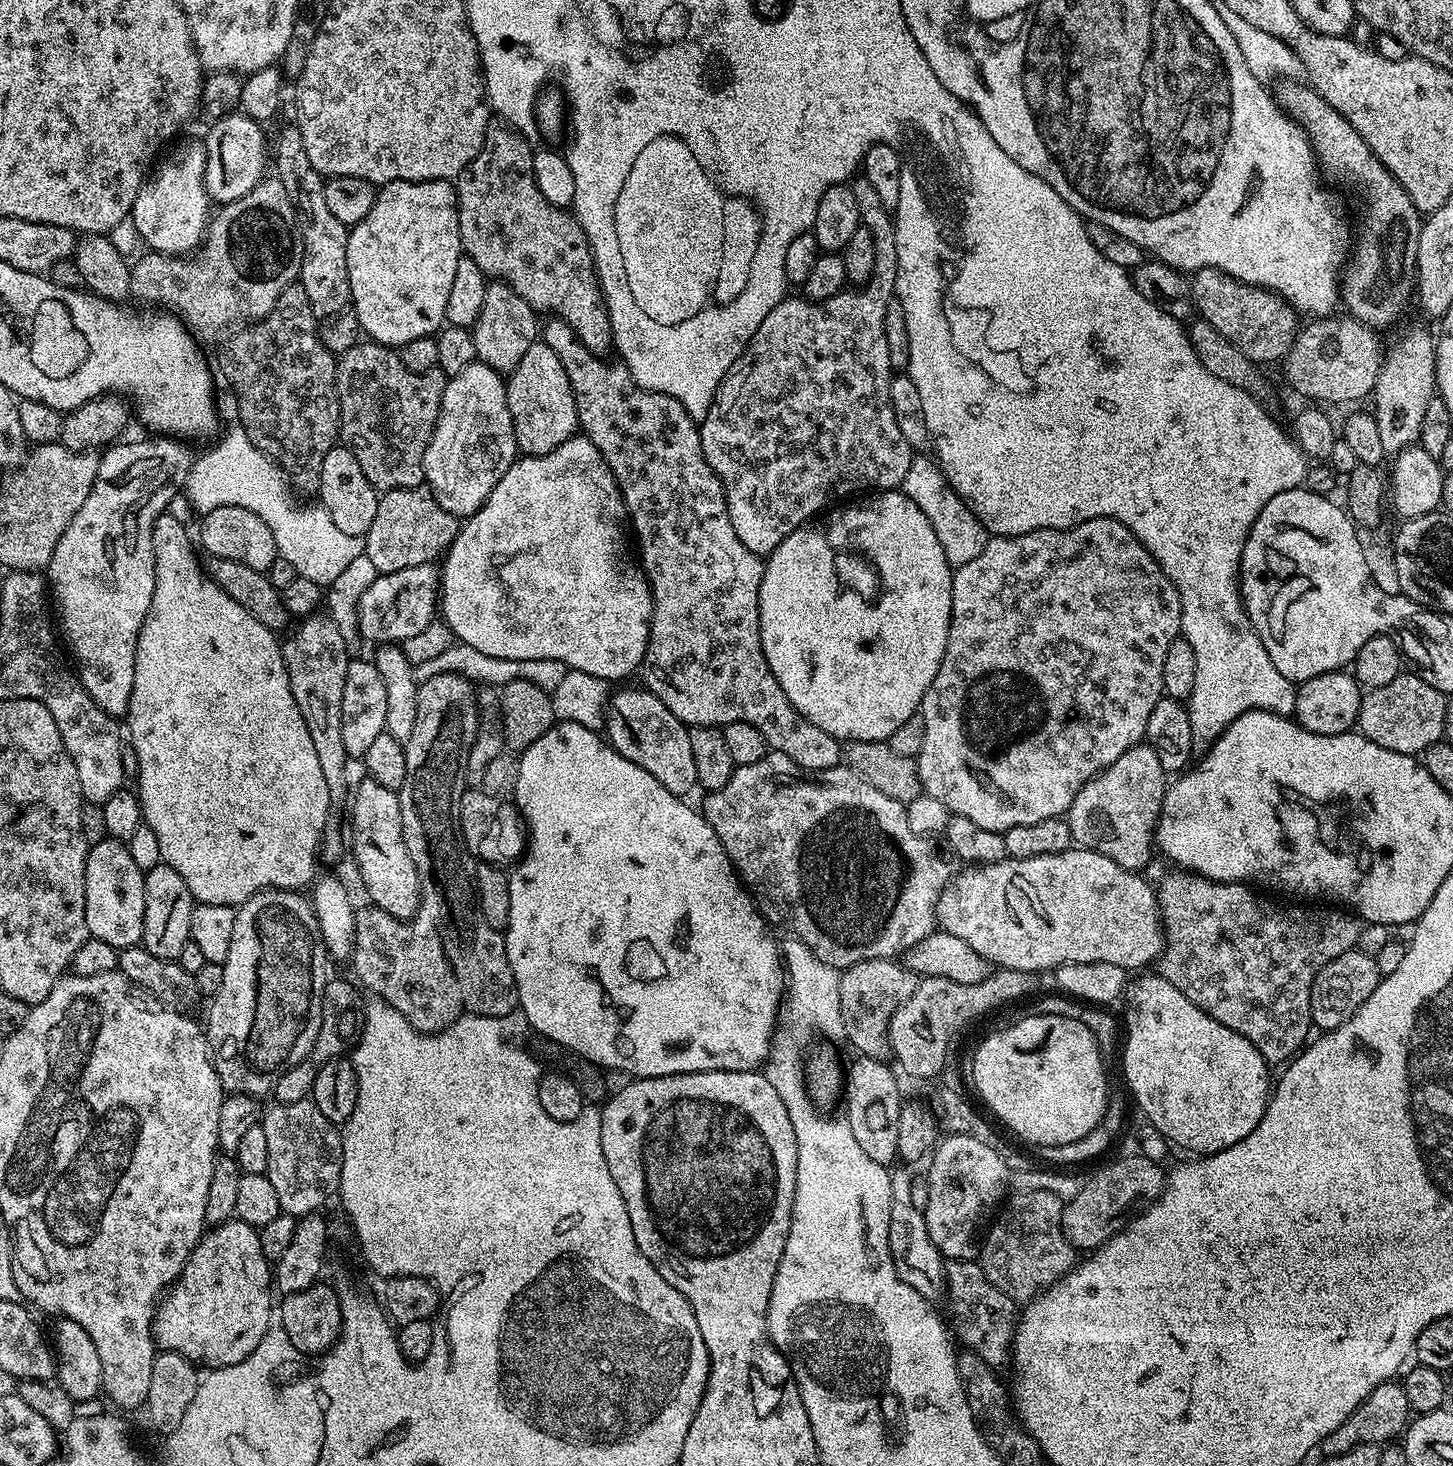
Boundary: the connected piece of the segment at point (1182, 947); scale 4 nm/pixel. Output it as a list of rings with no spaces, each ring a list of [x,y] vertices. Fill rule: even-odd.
[[[1172,870],[1158,884],[1164,933],[1164,951],[1158,957],[1158,972],[1166,978],[1166,982],[1170,982],[1170,986],[1182,990],[1182,994],[1186,994],[1186,998],[1190,998],[1198,1010],[1210,1014],[1214,1022],[1222,1022],[1222,1026],[1234,1030],[1234,1034],[1242,1034],[1242,1038],[1250,1041],[1269,1065],[1283,1065],[1305,1047],[1309,1039],[1308,1031],[1313,1031],[1310,986],[1318,970],[1322,970],[1326,962],[1356,948],[1362,924],[1348,910],[1337,910],[1332,906],[1324,906],[1328,908],[1321,912],[1279,908],[1251,890],[1256,891],[1244,882],[1223,884],[1217,880],[1207,880],[1195,872]]]

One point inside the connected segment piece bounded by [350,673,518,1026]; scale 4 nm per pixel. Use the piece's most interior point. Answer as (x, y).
(446, 962)

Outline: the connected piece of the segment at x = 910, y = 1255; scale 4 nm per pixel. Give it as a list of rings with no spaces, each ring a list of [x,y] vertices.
[[[893,1167],[890,1178],[890,1230],[888,1231],[888,1245],[896,1273],[906,1282],[906,1286],[914,1286],[922,1298],[936,1302],[945,1295],[944,1266],[945,1257],[940,1255],[938,1246],[930,1242],[930,1230],[926,1230],[928,1217],[925,1209],[914,1206],[910,1195],[910,1186],[914,1179],[904,1168]]]

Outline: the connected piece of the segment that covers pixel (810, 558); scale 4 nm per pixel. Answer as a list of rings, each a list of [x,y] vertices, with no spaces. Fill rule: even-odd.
[[[880,490],[869,496],[872,497],[862,501],[861,504],[848,504],[845,508],[833,507],[809,520],[807,524],[799,524],[766,558],[760,587],[762,650],[766,654],[766,662],[774,678],[778,678],[778,686],[782,686],[782,694],[790,698],[798,714],[814,722],[818,730],[826,730],[826,734],[841,742],[854,740],[886,742],[890,734],[894,734],[894,730],[898,730],[898,726],[906,722],[906,718],[919,713],[922,698],[926,690],[930,690],[930,682],[934,682],[938,666],[942,666],[942,654],[946,654],[946,638],[950,634],[952,617],[954,569],[946,562],[946,554],[942,554],[942,542],[938,542],[938,534],[934,534],[934,526],[930,526],[926,514],[922,514],[922,510],[918,510],[918,506],[914,506],[914,502],[910,502],[910,498],[902,490]]]

